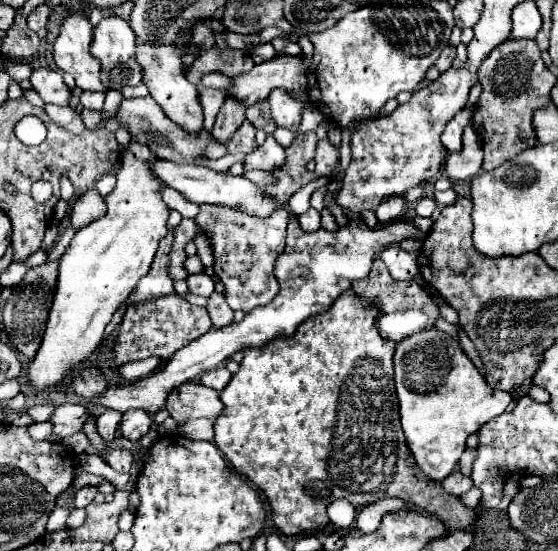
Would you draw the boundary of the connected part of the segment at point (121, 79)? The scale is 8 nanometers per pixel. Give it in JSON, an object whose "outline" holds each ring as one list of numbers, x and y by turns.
{"outline":[[119,16,103,18,93,32,93,44,91,54,101,60,101,82,109,90,121,90,125,86,137,86,143,80,143,70,139,68,139,62,135,60,135,32,129,28,125,20,119,20]]}

